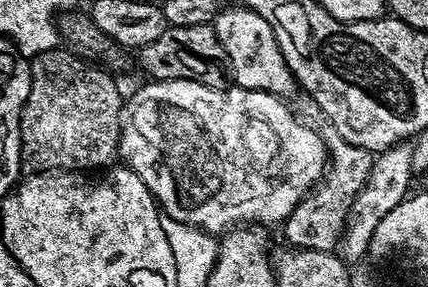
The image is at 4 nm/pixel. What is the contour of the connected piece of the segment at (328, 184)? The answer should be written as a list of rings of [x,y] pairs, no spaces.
[[[331,142],[328,147],[328,166],[317,187],[302,198],[284,220],[287,244],[317,251],[334,251],[342,241],[346,220],[353,209],[353,202],[368,181],[375,156],[352,143]]]

